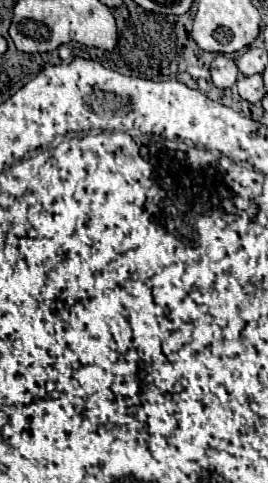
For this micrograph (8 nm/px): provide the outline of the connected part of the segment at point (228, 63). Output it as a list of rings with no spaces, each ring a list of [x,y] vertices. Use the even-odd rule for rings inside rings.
[[[218,54],[210,66],[210,74],[212,74],[212,82],[218,88],[230,88],[234,86],[236,78],[238,78],[238,66],[232,58]]]

